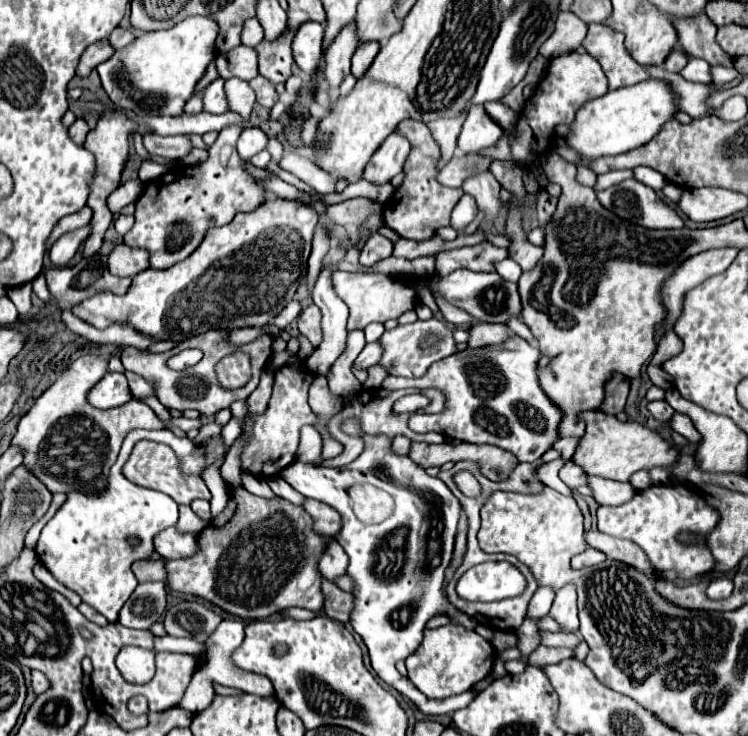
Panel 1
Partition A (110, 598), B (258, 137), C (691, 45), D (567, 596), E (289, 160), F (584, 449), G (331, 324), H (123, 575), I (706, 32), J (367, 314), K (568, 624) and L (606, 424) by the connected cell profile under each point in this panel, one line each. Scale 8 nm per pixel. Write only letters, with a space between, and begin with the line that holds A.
A H
B
C I
D K
E
F L
G
J

